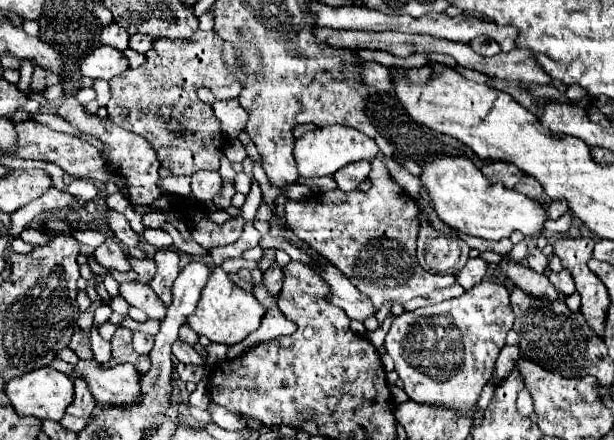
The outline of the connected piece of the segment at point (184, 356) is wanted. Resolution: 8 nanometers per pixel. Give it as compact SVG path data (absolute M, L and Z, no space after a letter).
M176 340L172 345L172 353L177 356L177 360L184 364L192 364L193 366L205 366L207 364L207 356L195 352L193 346L183 344Z

